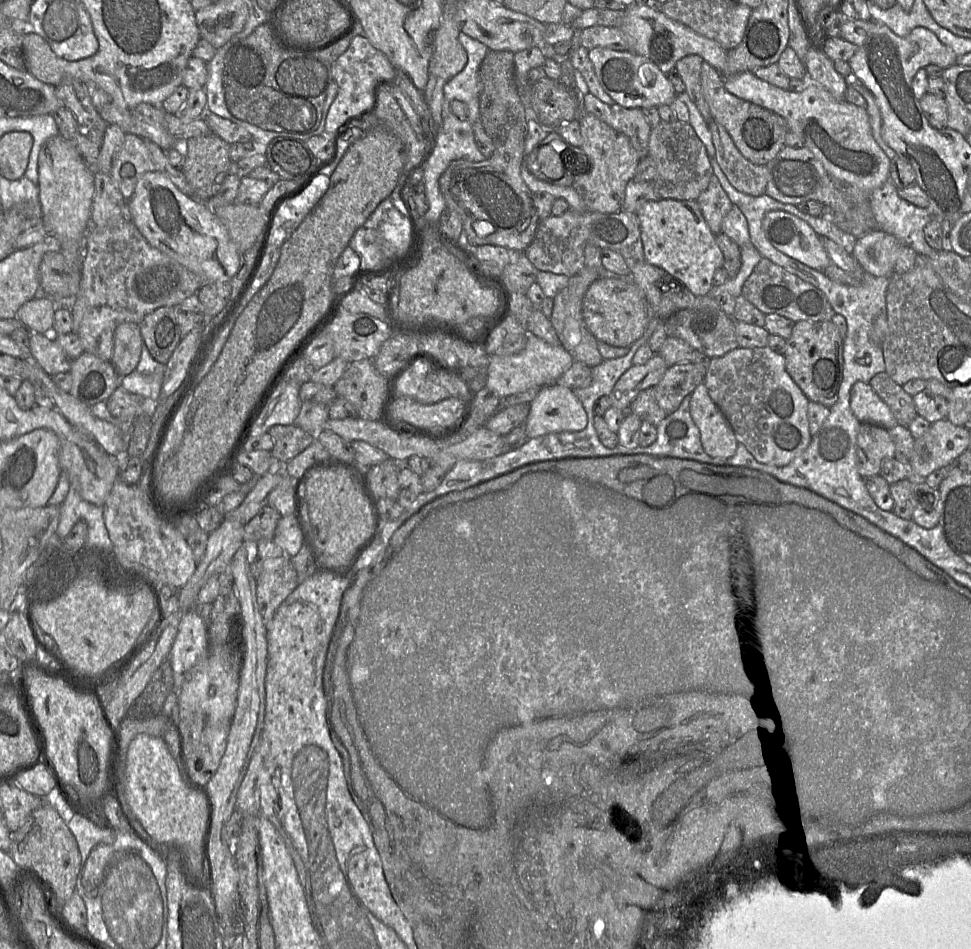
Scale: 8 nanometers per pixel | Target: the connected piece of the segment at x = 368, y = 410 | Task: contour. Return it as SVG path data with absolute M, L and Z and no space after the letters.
M372 359L350 363L334 384L337 396L353 404L358 417L377 421L386 391L386 377L378 372Z

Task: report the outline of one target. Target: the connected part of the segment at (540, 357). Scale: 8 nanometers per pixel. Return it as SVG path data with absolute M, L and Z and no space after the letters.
M528 333L525 348L521 352L509 356L489 356L486 388L501 400L529 389L552 385L571 367L573 361L572 356L562 345L550 345L534 334Z

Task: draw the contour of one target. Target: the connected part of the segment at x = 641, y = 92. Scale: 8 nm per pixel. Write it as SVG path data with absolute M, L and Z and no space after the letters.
M597 47L589 50L589 58L601 87L622 107L658 107L670 105L676 98L677 93L667 75L648 59L631 50L617 51Z

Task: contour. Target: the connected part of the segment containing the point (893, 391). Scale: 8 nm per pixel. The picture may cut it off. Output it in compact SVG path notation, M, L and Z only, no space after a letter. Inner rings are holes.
M887 372L873 376L869 384L887 404L898 425L907 427L918 415L913 397L907 394L901 385L895 383Z

